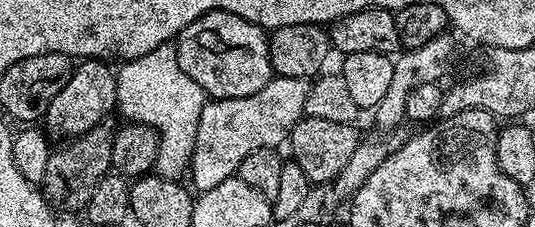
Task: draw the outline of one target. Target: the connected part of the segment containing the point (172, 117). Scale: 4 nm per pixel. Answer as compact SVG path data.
M174 43L162 44L157 46L157 50L149 50L149 54L141 58L120 63L115 73L115 81L117 82L118 115L127 116L123 118L130 123L147 124L150 128L157 130L159 153L154 171L161 176L182 177L182 172L184 175L191 163L191 151L197 138L197 128L201 122L203 106L208 103L209 97L201 90L201 86L197 86L197 82L193 82L193 78L189 78L189 74L185 74L185 70L181 70L181 62L177 62L177 50Z

